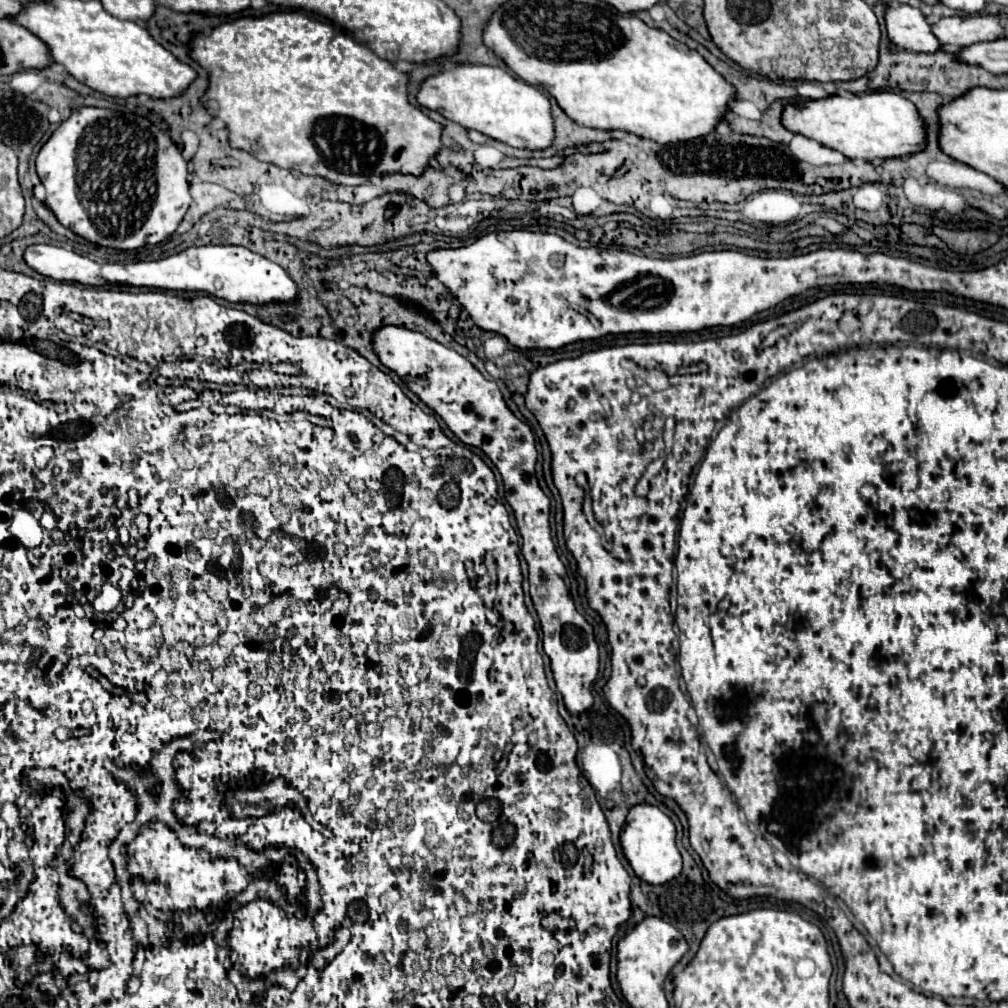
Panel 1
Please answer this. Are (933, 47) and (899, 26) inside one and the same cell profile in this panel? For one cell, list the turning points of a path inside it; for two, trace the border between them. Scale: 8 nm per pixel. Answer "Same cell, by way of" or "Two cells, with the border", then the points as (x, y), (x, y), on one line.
Same cell, by way of (914, 35)

